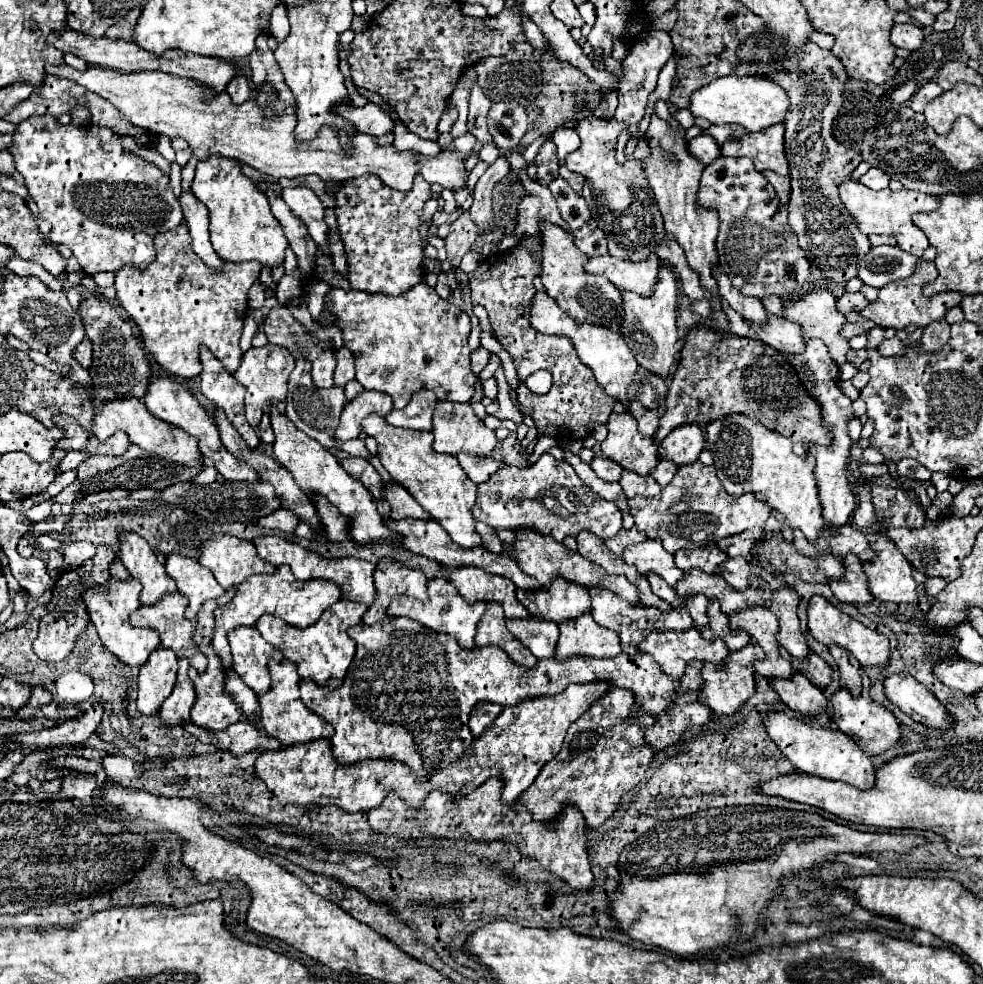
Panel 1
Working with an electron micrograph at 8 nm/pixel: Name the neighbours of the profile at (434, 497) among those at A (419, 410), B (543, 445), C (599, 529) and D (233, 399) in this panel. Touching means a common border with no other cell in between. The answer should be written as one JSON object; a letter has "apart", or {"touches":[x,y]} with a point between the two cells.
{"A":{"touches":[404,427]},"B":"apart","C":{"touches":[474,504]},"D":"apart"}

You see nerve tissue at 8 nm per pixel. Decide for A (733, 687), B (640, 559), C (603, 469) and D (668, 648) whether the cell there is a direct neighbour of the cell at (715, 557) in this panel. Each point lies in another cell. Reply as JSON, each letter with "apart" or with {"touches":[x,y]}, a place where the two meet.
{"A":"apart","B":{"touches":[677,566]},"C":"apart","D":"apart"}

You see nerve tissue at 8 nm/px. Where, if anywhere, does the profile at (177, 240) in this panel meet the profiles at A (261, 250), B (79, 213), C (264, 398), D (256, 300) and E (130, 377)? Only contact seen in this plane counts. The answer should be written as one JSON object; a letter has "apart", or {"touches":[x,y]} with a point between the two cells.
{"A":{"touches":[247,261]},"B":{"touches":[154,251]},"C":{"touches":[239,363]},"D":{"touches":[247,293]},"E":{"touches":[133,324]}}

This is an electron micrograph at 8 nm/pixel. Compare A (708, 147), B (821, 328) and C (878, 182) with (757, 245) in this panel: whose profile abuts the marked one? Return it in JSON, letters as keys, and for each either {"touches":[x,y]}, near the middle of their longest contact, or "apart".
{"A":{"touches":[712,160]},"B":{"touches":[795,299]},"C":"apart"}

